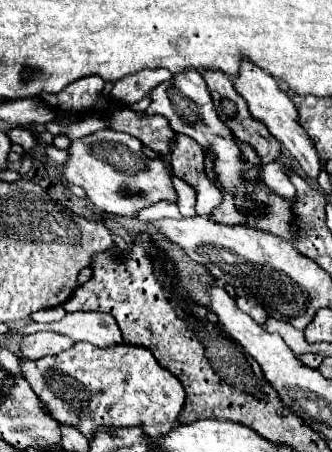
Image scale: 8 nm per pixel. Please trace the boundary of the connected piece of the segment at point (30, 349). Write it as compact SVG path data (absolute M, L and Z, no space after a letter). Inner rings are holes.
M39 331L33 335L27 335L21 339L21 359L37 361L45 355L57 355L65 349L69 349L73 341L65 335L51 333L51 331Z

